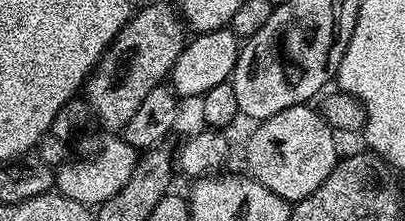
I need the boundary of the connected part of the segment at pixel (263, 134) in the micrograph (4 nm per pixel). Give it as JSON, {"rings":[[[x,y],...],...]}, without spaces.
{"rings":[[[312,104],[287,107],[287,111],[279,111],[279,115],[271,115],[254,129],[257,130],[250,135],[249,142],[245,145],[245,161],[249,164],[248,176],[254,177],[256,181],[263,183],[263,187],[267,187],[267,191],[275,191],[275,195],[279,195],[290,203],[307,199],[307,195],[311,195],[311,191],[315,191],[315,187],[319,187],[323,179],[331,175],[331,171],[339,160],[338,134]]]}

